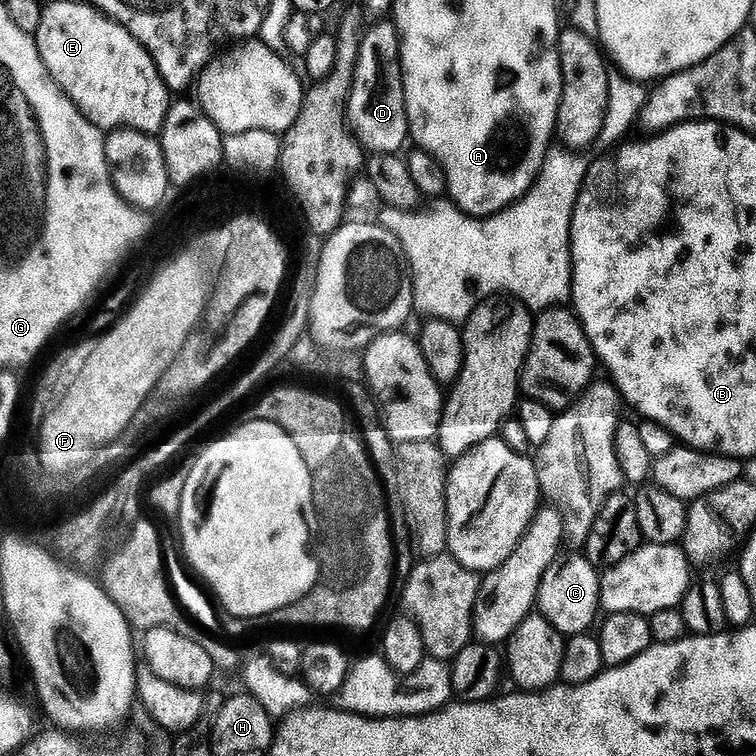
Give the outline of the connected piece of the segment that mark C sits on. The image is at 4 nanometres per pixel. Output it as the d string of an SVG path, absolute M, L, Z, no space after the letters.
M572 554L569 560L557 559L546 570L540 583L538 597L539 615L546 617L564 637L583 636L596 620L596 611L601 611L600 577L597 565L592 564L587 555Z

